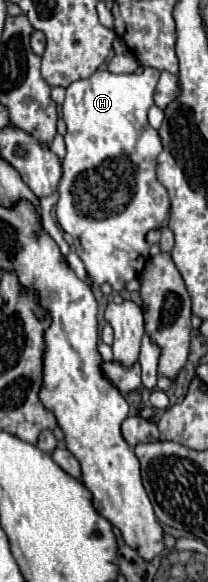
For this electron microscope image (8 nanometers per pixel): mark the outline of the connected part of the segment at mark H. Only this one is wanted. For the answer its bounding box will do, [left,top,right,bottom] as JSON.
[56,67,170,291]

